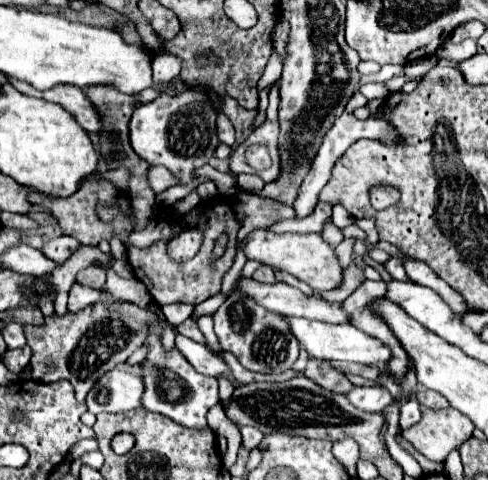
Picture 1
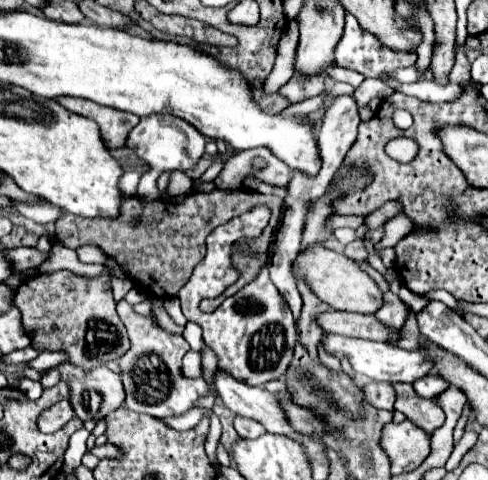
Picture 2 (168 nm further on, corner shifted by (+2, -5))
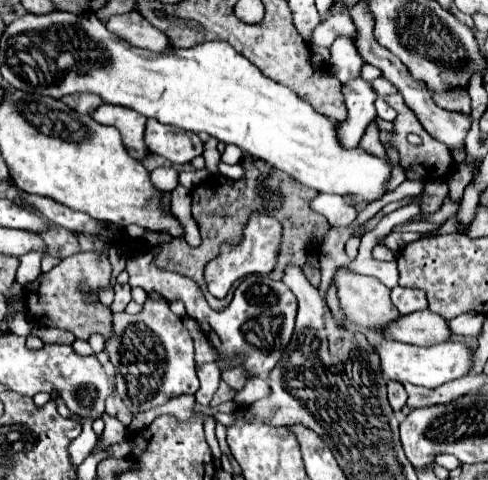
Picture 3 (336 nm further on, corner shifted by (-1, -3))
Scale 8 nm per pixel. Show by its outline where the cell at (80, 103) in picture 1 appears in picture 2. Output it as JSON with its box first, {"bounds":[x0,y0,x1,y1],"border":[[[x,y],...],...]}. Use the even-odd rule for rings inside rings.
{"bounds":[57,97,139,149],"border":[[[59,97],[57,99],[65,109],[97,121],[101,127],[103,141],[109,149],[119,149],[125,147],[125,139],[129,131],[139,123],[139,117],[133,113],[117,111],[111,107],[101,107],[97,103],[89,103],[87,99],[77,99],[77,97]]]}

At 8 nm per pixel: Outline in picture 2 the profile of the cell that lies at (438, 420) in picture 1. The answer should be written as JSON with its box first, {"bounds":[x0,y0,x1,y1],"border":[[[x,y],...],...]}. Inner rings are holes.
{"bounds":[393,383,445,431],"border":[[[395,383],[393,385],[397,391],[397,401],[395,401],[395,409],[405,413],[405,417],[413,423],[417,423],[419,427],[423,427],[425,431],[435,431],[445,423],[445,413],[439,407],[437,399],[423,399],[419,395],[415,395],[413,385],[407,383]]]}

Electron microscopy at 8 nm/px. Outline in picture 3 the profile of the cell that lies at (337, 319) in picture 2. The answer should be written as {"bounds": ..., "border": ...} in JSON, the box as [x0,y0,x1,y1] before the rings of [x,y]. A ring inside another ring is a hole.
{"bounds":[384,309,450,345],"border":[[[424,309],[408,315],[400,315],[396,321],[384,327],[384,337],[404,341],[410,345],[436,345],[450,339],[450,329],[446,327],[446,321]]]}

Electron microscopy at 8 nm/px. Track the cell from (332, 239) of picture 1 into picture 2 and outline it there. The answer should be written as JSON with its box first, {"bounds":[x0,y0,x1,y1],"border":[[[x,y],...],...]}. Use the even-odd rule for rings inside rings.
{"bounds":[396,307,420,351],"border":[[[409,307],[409,315],[401,328],[401,339],[396,343],[397,346],[414,351],[418,349],[420,331],[417,325],[416,314]]]}

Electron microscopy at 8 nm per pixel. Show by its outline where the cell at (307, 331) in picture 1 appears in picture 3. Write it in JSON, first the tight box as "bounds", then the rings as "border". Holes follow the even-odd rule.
{"bounds":[374,339,472,389],"border":[[[382,339],[382,343],[378,343],[374,351],[380,357],[380,371],[384,379],[392,379],[400,383],[408,381],[412,385],[424,385],[430,389],[446,381],[464,377],[472,365],[472,351],[468,349],[468,345],[452,343],[452,341],[432,345],[432,347],[418,347],[418,345],[406,345],[400,341],[392,341],[392,339]]]}

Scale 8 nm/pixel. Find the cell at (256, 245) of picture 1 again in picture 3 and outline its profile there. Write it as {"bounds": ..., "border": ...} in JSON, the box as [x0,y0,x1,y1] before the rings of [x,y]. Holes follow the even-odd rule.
{"bounds":[334,267,400,333],"border":[[[338,267],[334,273],[334,285],[336,285],[336,295],[346,319],[358,327],[378,333],[382,327],[386,327],[386,323],[400,317],[400,313],[396,313],[396,307],[390,301],[390,289],[382,285],[376,277],[354,273],[348,267]]]}

